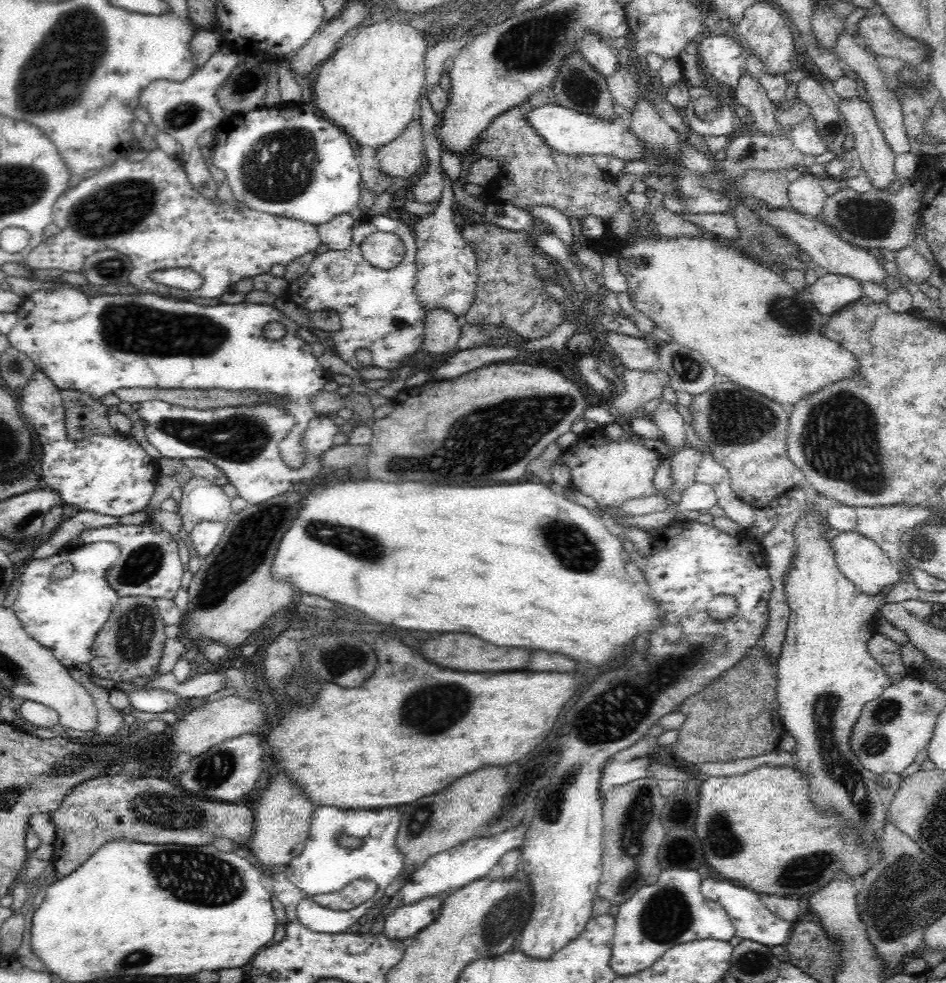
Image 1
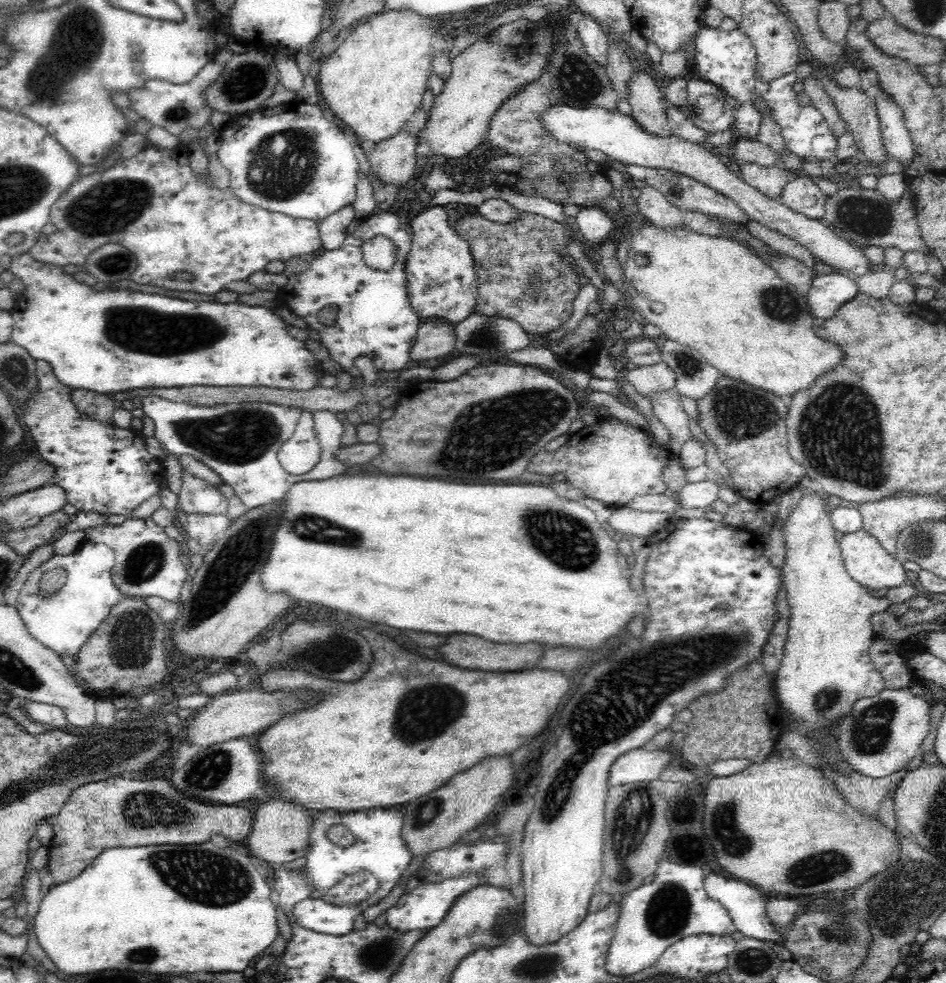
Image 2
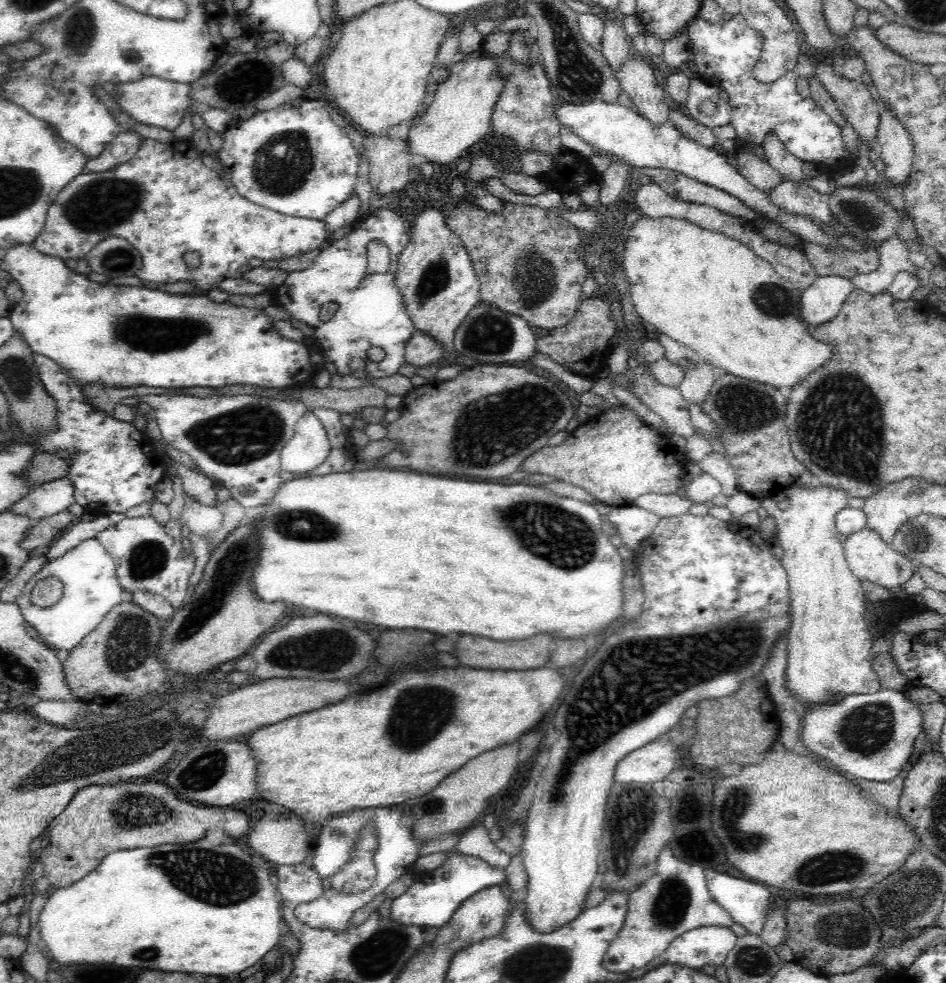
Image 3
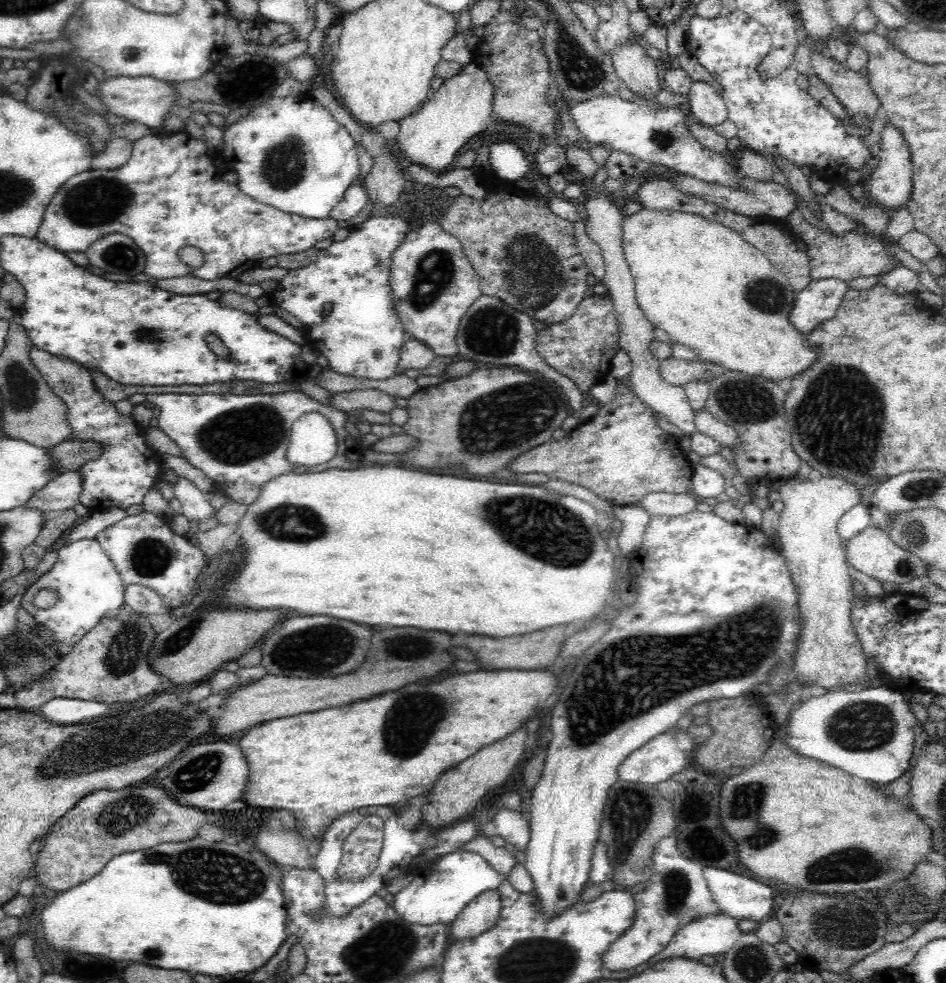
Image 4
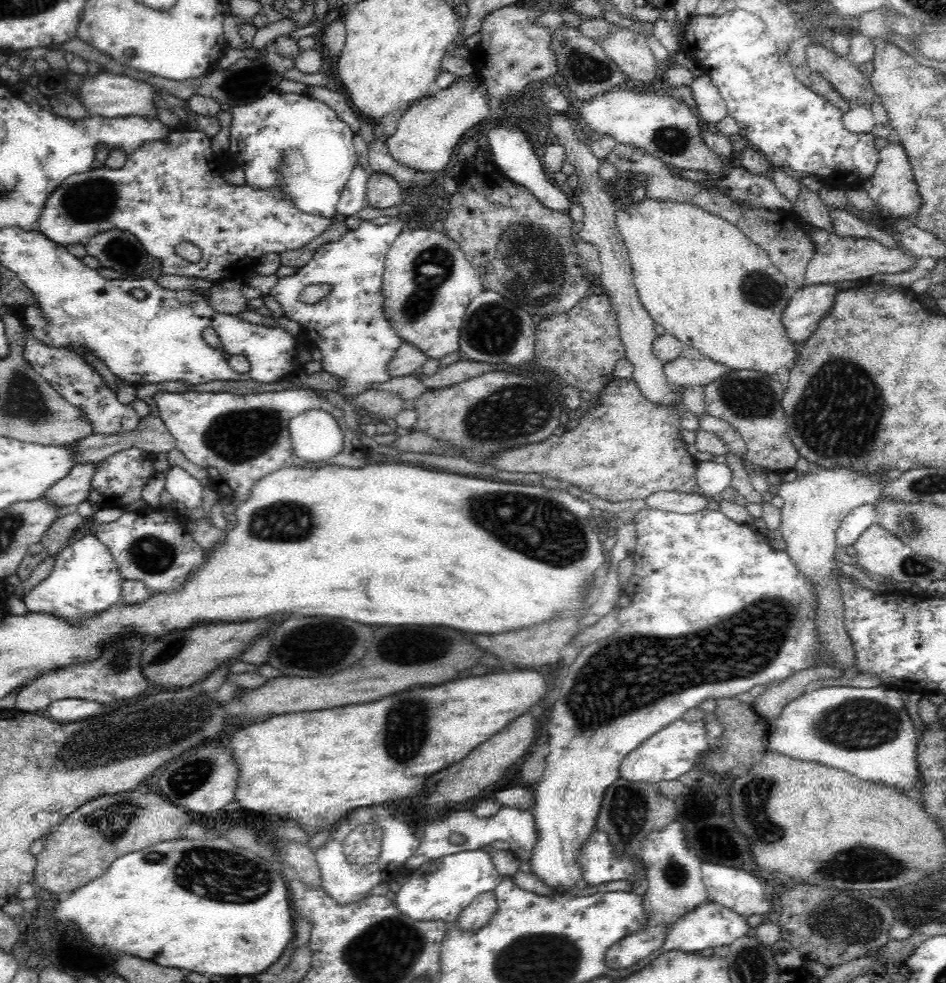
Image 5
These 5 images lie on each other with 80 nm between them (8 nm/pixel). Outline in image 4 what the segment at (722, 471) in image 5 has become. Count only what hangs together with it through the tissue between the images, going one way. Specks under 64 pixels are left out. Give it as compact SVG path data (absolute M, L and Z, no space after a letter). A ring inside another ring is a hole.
M693 454L687 455L690 459L693 476L689 494L692 494L698 501L713 502L714 498L723 491L724 480L714 470L709 470L698 463Z

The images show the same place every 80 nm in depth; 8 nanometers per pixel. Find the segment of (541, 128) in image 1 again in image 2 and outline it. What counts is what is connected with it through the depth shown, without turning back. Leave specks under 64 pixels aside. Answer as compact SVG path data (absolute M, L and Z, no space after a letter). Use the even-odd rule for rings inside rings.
M552 106L552 108L544 110L538 119L542 123L542 129L546 129L546 133L562 145L570 145L572 148L582 151L600 150L617 161L620 166L635 164L646 168L663 168L703 182L706 186L736 202L736 205L744 214L747 214L751 221L756 221L766 228L802 244L818 262L830 266L835 273L844 273L852 278L862 278L868 274L874 274L877 269L864 255L862 248L857 248L848 242L831 226L818 219L807 218L805 214L793 212L780 201L771 200L758 190L752 189L740 177L734 175L732 170L726 166L724 159L712 155L698 143L680 139L674 134L669 137L652 135L652 133L644 131L631 116L600 107L580 109L573 106Z

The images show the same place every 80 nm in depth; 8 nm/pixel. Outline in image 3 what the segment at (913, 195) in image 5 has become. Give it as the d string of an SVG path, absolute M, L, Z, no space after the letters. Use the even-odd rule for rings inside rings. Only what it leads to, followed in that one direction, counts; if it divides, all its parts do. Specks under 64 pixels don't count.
M887 106L880 112L876 144L880 145L880 159L885 166L879 180L905 184L912 168L914 145L910 133Z

